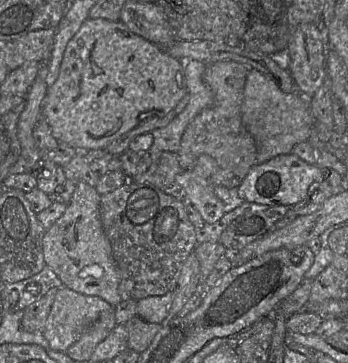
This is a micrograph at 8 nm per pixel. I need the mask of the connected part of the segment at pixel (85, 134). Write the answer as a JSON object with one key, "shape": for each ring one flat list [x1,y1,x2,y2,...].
{"shape":[[87,18,66,46,59,75,54,84,48,87,47,93,42,101,42,118,49,124,51,133,58,142,63,142,75,148,78,152,87,152,94,149,104,149,113,140,133,129,146,116,153,114,164,115,173,109,187,93,183,61,170,56,167,51,161,49,159,46,133,33,120,20,109,21,101,18]]}

